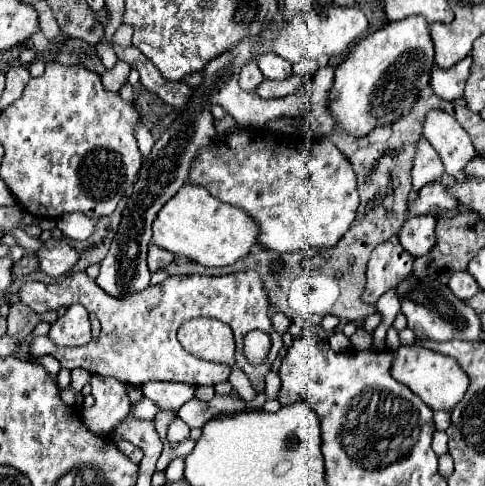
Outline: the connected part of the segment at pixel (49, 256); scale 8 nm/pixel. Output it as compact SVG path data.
M53 238L47 240L37 254L39 254L41 270L53 278L67 274L79 260L79 254L71 250L71 246L65 240L53 240Z

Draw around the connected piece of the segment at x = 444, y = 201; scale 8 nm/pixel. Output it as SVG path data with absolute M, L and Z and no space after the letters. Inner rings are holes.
M431 182L427 184L415 202L417 214L437 214L439 210L453 210L457 208L457 198L447 192L447 186L443 182Z

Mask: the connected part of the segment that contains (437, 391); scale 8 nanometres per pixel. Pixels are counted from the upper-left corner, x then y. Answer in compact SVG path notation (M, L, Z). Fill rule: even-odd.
M417 346L399 348L399 358L395 360L391 374L395 380L403 382L417 396L421 396L423 402L433 410L445 410L445 412L453 410L453 406L457 406L457 402L461 402L461 398L465 396L465 390L469 388L469 376L461 370L457 360L453 360L445 354L427 350L427 348L417 348Z

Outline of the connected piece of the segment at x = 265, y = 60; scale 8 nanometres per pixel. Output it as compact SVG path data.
M263 54L257 60L261 72L269 80L283 80L291 76L291 62L281 58L279 54Z

